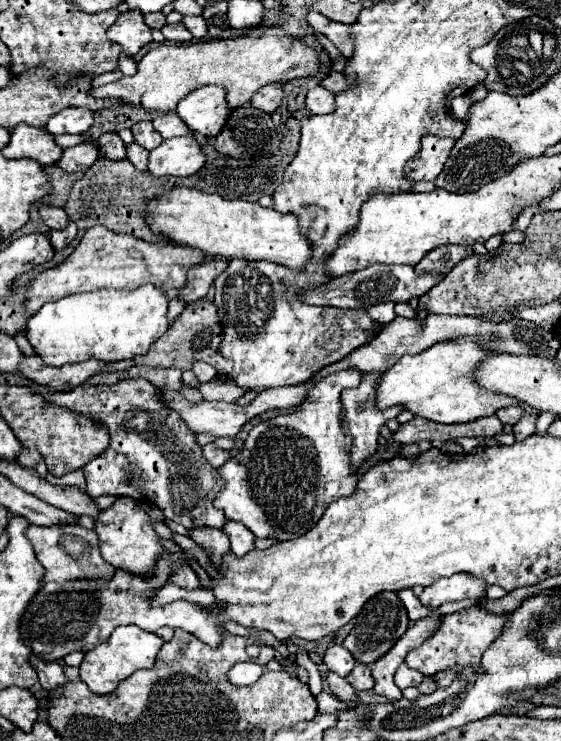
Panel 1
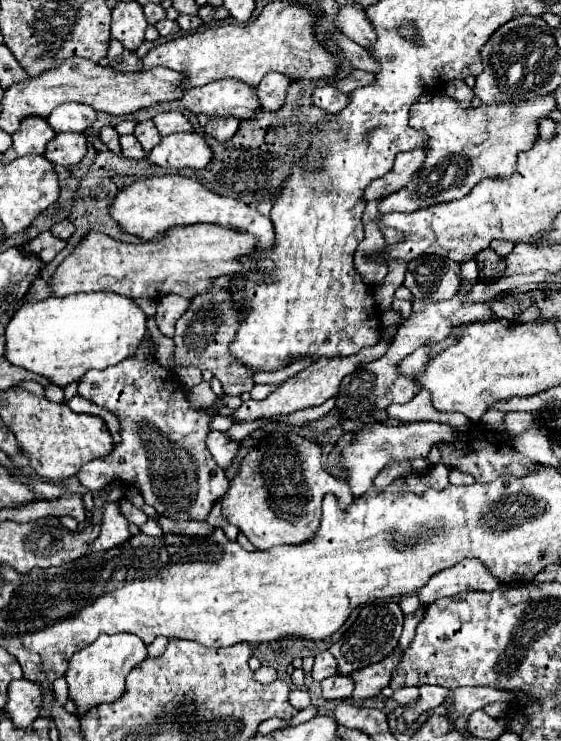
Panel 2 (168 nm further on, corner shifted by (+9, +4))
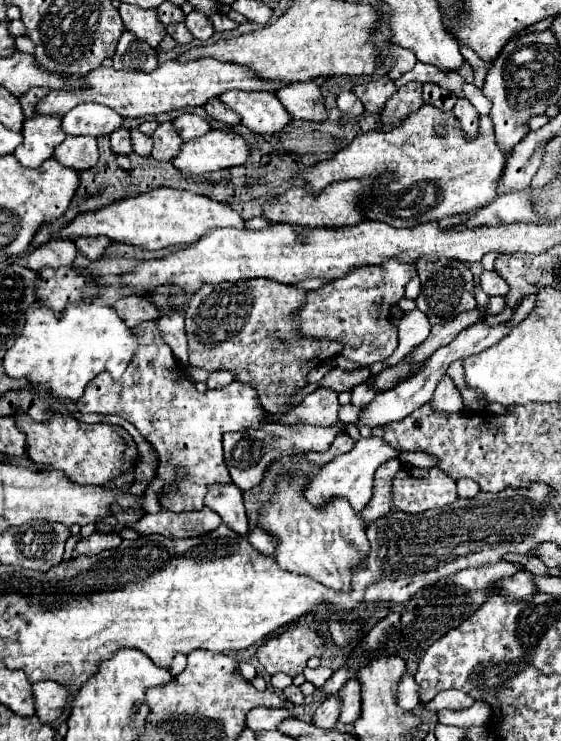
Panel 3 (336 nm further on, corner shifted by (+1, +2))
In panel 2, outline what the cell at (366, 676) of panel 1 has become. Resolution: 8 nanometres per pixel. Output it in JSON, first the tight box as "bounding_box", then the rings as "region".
{"bounding_box":[321,676,353,700],"region":[[[331,676],[331,678],[325,678],[321,682],[321,694],[325,700],[341,700],[341,698],[347,698],[351,696],[353,692],[353,680],[349,676]]]}

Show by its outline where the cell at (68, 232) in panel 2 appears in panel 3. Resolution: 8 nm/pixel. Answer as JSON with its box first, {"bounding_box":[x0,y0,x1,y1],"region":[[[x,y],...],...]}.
{"bounding_box":[73,236,111,260],"region":[[[89,236],[89,238],[75,238],[73,242],[75,242],[77,250],[83,252],[89,260],[97,260],[99,256],[103,256],[103,252],[111,240],[107,236]]]}

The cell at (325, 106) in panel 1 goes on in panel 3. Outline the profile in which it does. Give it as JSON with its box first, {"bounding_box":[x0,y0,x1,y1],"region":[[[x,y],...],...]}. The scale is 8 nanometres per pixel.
{"bounding_box":[337,92,365,116],"region":[[[339,92],[339,96],[337,96],[337,108],[343,114],[349,114],[349,116],[355,116],[355,114],[363,114],[365,112],[363,102],[353,92]]]}

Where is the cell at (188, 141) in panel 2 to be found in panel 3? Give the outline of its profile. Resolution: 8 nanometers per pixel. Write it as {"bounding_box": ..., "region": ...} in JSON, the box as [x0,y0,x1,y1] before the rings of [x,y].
{"bounding_box":[171,130,249,174],"region":[[[209,130],[201,138],[183,142],[179,154],[171,162],[185,174],[207,174],[239,166],[247,156],[249,148],[241,136],[223,130]]]}

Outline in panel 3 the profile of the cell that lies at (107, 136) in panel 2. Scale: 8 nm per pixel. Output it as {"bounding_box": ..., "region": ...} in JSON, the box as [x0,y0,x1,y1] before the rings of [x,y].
{"bounding_box":[109,128,133,154],"region":[[[117,128],[111,136],[109,136],[109,140],[111,140],[111,150],[115,152],[115,154],[131,154],[133,150],[131,150],[131,138],[129,138],[129,130],[127,128]]]}

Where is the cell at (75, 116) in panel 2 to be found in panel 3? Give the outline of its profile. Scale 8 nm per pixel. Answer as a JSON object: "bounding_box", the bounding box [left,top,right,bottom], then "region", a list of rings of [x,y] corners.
{"bounding_box":[61,104,121,136],"region":[[[79,104],[63,116],[61,128],[71,136],[105,136],[121,126],[121,116],[103,104]]]}

